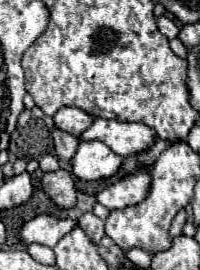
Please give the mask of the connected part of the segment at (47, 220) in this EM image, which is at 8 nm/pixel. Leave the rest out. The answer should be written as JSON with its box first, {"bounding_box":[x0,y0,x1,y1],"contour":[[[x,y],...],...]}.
{"bounding_box":[19,214,75,248],"contour":[[[39,214],[23,224],[23,228],[19,232],[19,240],[23,244],[37,242],[37,244],[53,248],[73,226],[75,224],[71,224],[71,218],[59,220],[49,214]]]}

